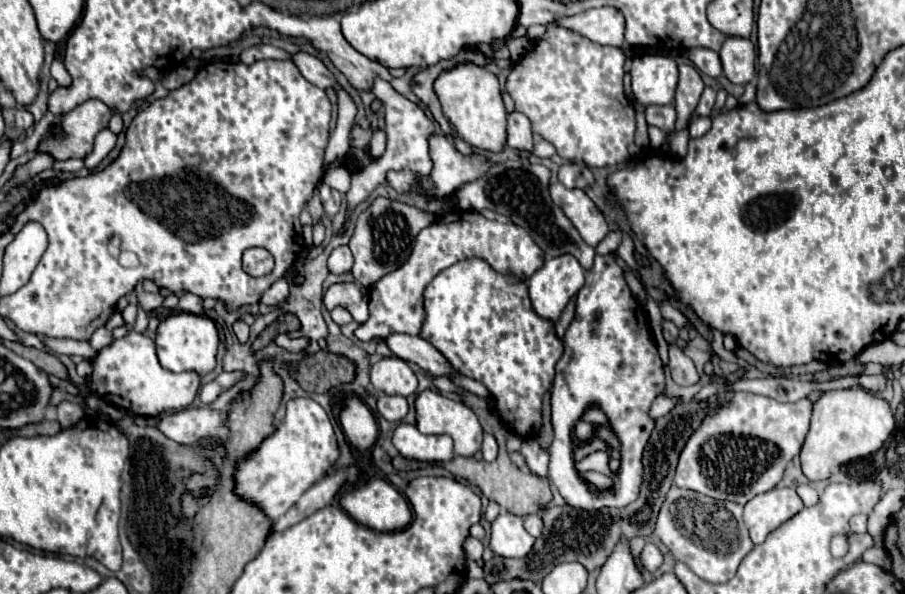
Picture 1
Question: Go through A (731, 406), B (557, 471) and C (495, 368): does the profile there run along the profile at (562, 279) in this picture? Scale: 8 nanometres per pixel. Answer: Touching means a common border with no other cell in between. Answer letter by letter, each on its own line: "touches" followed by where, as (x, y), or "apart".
A: apart
B: touches (582, 284)
C: touches (533, 307)

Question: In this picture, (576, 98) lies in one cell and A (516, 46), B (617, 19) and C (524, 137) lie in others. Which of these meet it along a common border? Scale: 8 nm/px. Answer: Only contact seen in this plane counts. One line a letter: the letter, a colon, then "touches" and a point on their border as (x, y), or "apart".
A: touches (523, 53)
B: touches (586, 36)
C: touches (527, 118)

